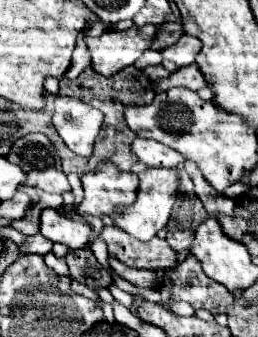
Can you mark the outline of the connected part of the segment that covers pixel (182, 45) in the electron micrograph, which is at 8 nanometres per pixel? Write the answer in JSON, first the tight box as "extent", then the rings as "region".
{"extent":[161,35,201,67],"region":[[[181,35],[175,45],[161,51],[161,57],[177,63],[179,67],[187,67],[187,65],[195,63],[195,55],[199,53],[199,49],[201,49],[201,41],[197,37]]]}

